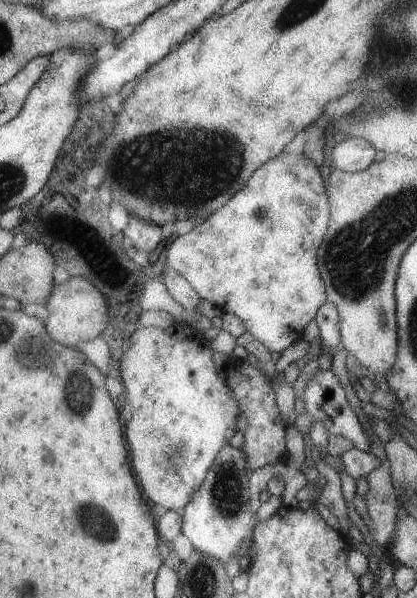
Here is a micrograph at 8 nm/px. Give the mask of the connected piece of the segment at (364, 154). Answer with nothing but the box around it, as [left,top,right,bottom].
[330,139,376,173]

